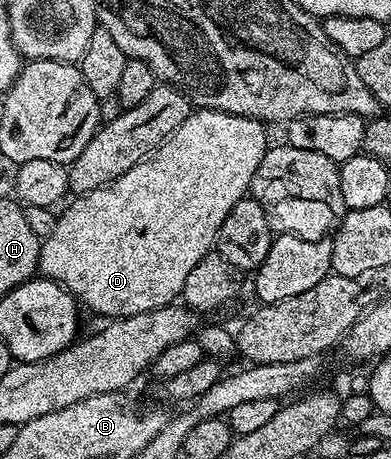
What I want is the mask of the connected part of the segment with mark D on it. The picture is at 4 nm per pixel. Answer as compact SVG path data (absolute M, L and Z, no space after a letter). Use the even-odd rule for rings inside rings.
M192 110L191 116L152 155L147 156L137 165L133 165L133 169L129 169L129 173L117 177L112 183L101 189L93 189L84 195L75 195L58 212L53 233L49 233L42 240L39 248L38 274L42 278L53 280L54 283L60 283L66 291L75 296L86 310L88 307L89 310L96 311L99 315L107 314L108 320L128 319L137 313L149 313L153 309L172 306L182 296L185 280L189 277L190 271L197 266L197 261L201 261L201 257L212 254L215 238L221 229L221 223L225 221L225 217L229 217L229 209L233 209L233 205L237 205L237 201L244 199L250 192L253 173L257 173L257 165L261 165L265 153L269 150L266 130L268 131L268 128L257 119L230 115L224 111Z

